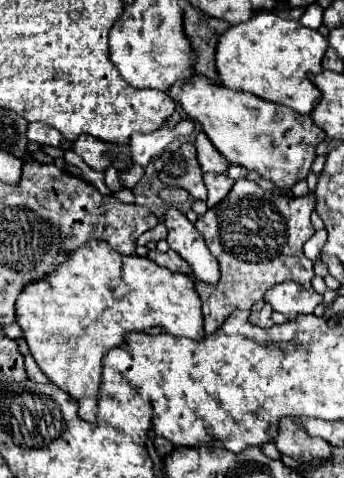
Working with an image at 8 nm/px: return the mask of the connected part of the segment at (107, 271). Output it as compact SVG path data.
M90 241L90 243L86 243L86 245L80 247L78 251L70 253L68 261L62 263L62 265L60 265L54 273L50 273L46 279L42 279L42 281L38 281L38 283L34 283L34 285L28 285L28 287L22 291L22 295L18 297L18 301L16 301L16 317L18 317L16 321L18 321L20 327L24 329L24 339L26 339L28 347L30 347L30 353L34 355L38 367L50 377L52 383L56 383L60 389L64 389L66 393L70 393L70 395L78 401L78 405L80 405L80 407L78 407L78 415L80 415L82 419L90 421L90 423L96 419L96 413L98 413L98 405L96 405L96 403L98 403L100 377L102 377L102 357L104 357L110 349L120 347L120 345L126 341L128 333L132 333L132 331L146 331L146 329L150 329L150 327L162 327L162 331L166 331L166 333L170 333L170 335L176 335L176 337L190 337L190 339L194 339L194 341L204 339L200 297L198 297L198 293L196 293L196 287L194 287L194 281L192 281L190 275L174 273L174 271L170 271L170 269L164 269L164 267L156 265L154 261L150 261L148 257L138 257L138 255L126 255L126 257L122 257L122 255L118 255L108 243L102 243L102 241Z

